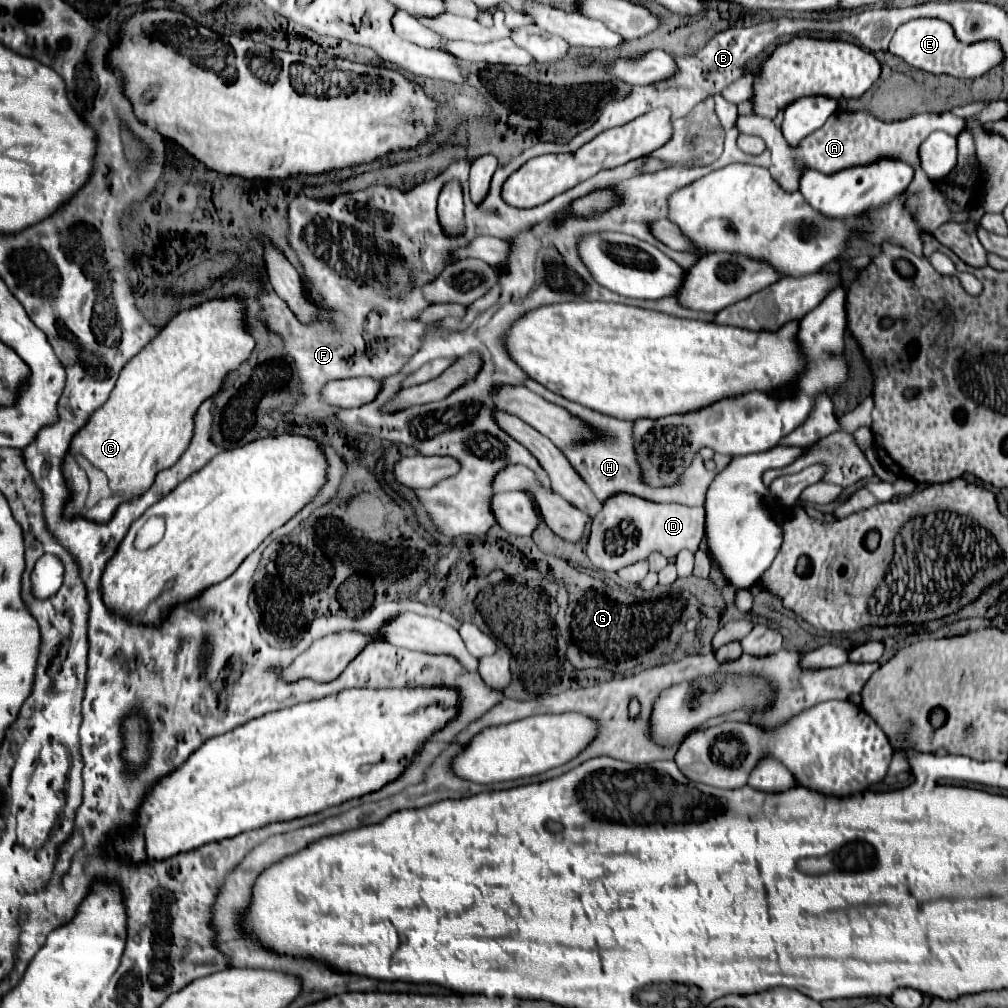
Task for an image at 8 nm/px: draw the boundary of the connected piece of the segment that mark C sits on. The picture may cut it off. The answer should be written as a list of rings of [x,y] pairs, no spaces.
[[[222,295],[186,311],[180,311],[176,317],[172,317],[166,327],[154,337],[154,341],[150,341],[138,355],[134,355],[126,363],[108,401],[90,417],[86,429],[82,429],[78,437],[74,437],[70,453],[64,461],[64,475],[72,489],[72,501],[66,507],[66,513],[72,515],[78,509],[84,509],[88,497],[88,477],[86,471],[76,463],[76,455],[84,455],[96,469],[102,469],[110,479],[112,495],[108,499],[100,499],[92,509],[88,509],[88,519],[104,523],[112,519],[116,507],[122,501],[130,501],[138,497],[138,493],[144,493],[152,485],[158,471],[172,467],[182,457],[194,435],[194,415],[198,407],[202,405],[202,401],[222,389],[224,379],[230,373],[238,371],[238,367],[252,355],[254,347],[256,339],[248,331],[246,303],[240,295]]]

